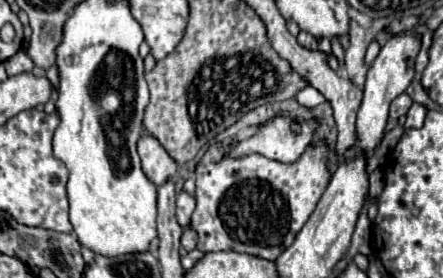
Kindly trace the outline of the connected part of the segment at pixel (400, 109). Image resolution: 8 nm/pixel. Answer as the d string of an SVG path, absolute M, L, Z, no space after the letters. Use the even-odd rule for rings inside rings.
M406 93L398 95L390 105L390 119L402 119L408 113L410 105L412 105L412 99Z

